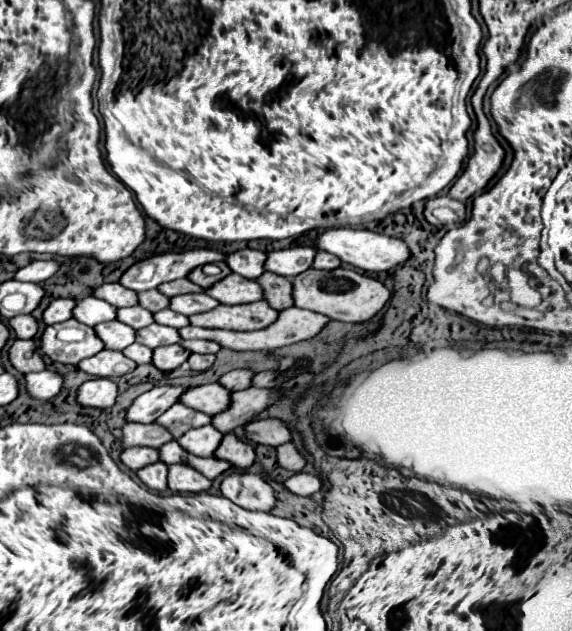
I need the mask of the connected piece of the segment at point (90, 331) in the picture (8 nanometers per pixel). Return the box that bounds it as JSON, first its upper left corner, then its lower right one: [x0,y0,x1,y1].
[42,320,104,366]

